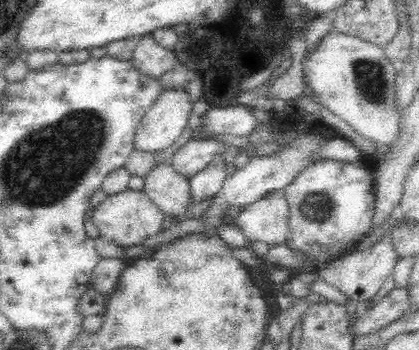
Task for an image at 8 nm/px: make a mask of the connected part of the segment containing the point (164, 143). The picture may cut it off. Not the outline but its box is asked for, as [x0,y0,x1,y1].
[134,88,196,153]

